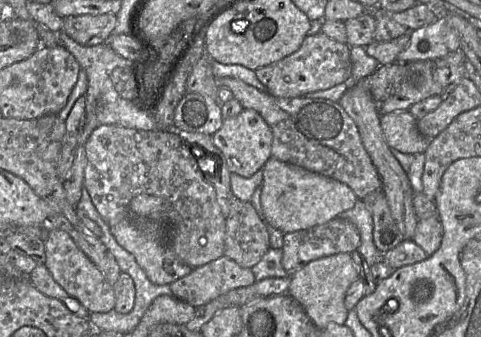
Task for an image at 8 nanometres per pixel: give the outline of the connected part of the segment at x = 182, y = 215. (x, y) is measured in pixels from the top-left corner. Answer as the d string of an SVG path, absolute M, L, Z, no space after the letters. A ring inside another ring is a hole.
M115 125L96 128L85 144L84 187L103 220L114 226L124 220L161 228L177 257L194 268L224 256L226 223L213 185L200 172L189 146L178 134L142 131Z

